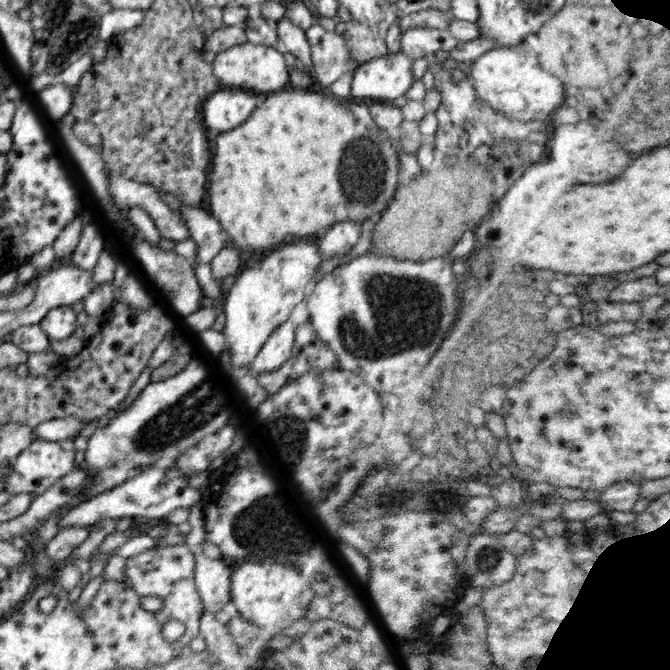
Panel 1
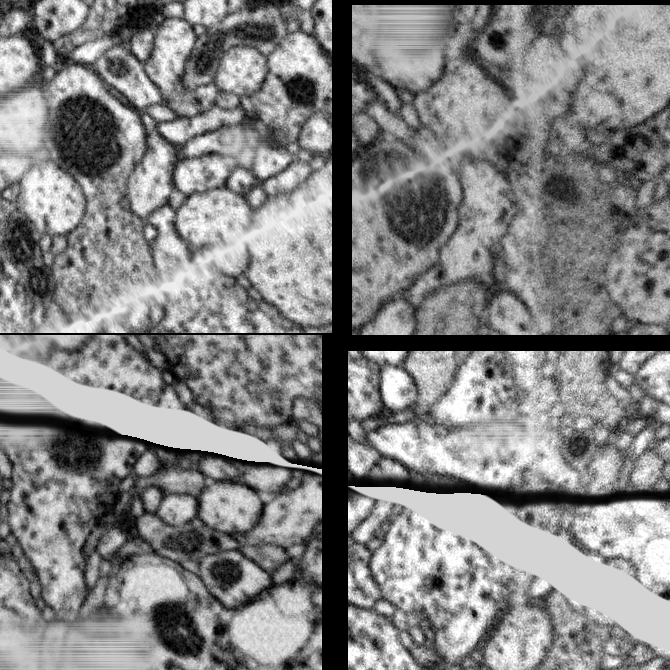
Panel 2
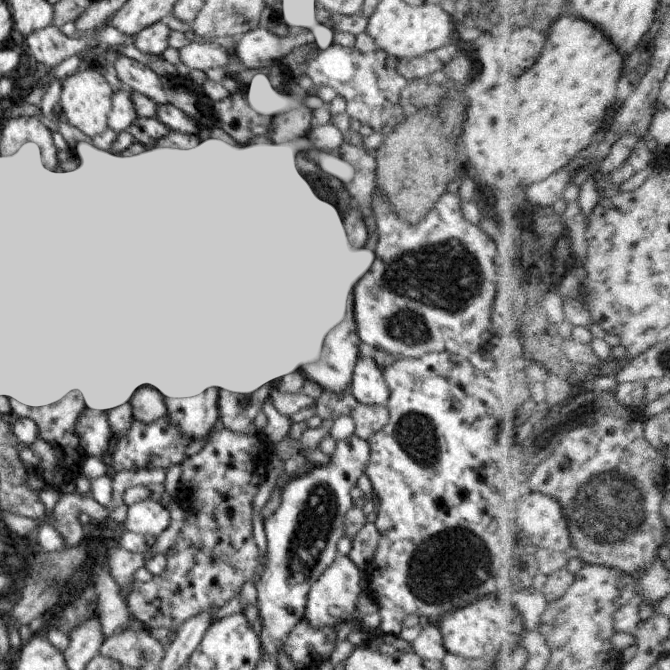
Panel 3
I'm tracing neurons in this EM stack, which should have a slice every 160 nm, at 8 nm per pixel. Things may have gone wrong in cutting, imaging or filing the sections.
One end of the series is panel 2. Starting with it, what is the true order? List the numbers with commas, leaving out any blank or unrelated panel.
2, 1, 3

